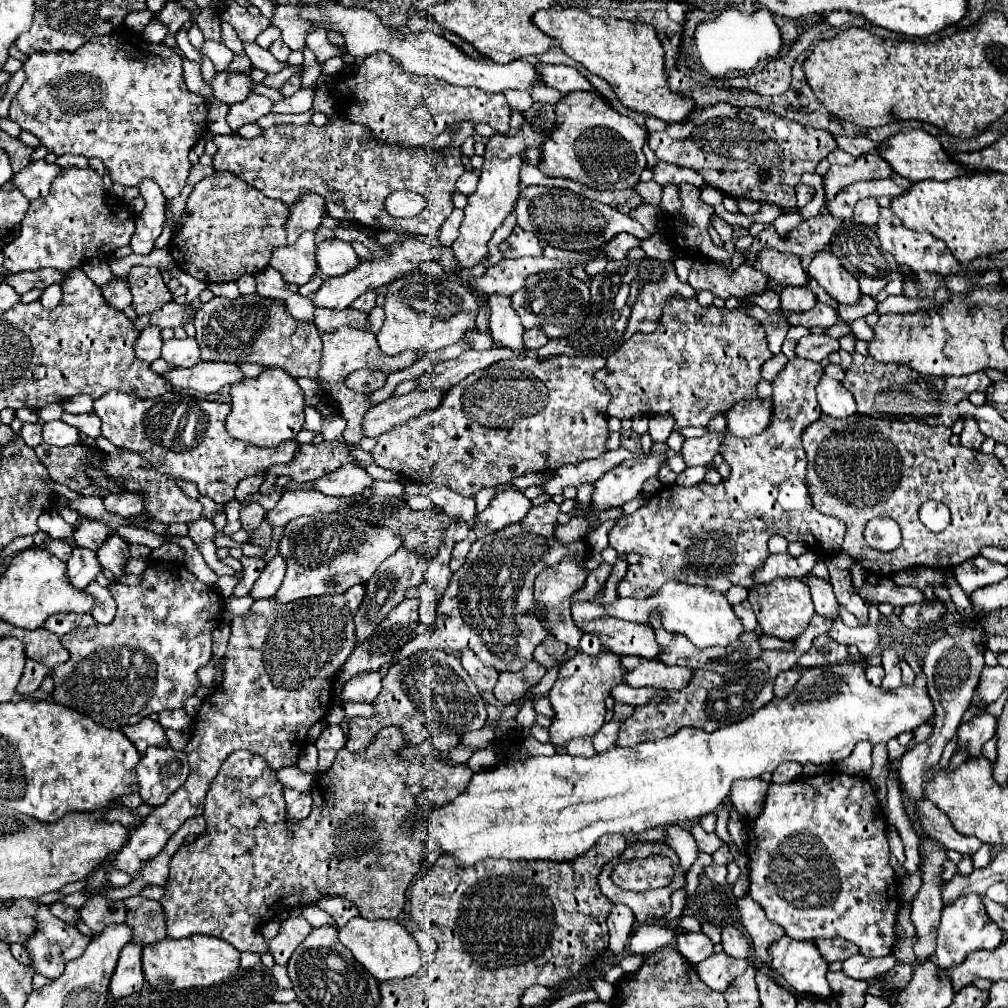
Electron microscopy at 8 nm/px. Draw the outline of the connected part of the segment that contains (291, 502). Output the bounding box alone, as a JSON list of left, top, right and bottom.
[266,490,356,528]

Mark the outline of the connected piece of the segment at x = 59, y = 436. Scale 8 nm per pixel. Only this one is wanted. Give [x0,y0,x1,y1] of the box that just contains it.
[42,420,80,446]

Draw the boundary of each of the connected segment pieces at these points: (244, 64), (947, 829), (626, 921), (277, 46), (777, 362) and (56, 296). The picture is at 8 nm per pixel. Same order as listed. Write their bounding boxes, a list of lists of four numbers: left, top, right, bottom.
[[226,56,250,74],[916,798,982,854],[608,904,634,954],[268,40,290,62],[762,354,788,382],[40,284,62,310]]

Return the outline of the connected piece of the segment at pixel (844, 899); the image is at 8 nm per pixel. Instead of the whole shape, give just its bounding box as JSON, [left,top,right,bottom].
[746,772,898,958]

